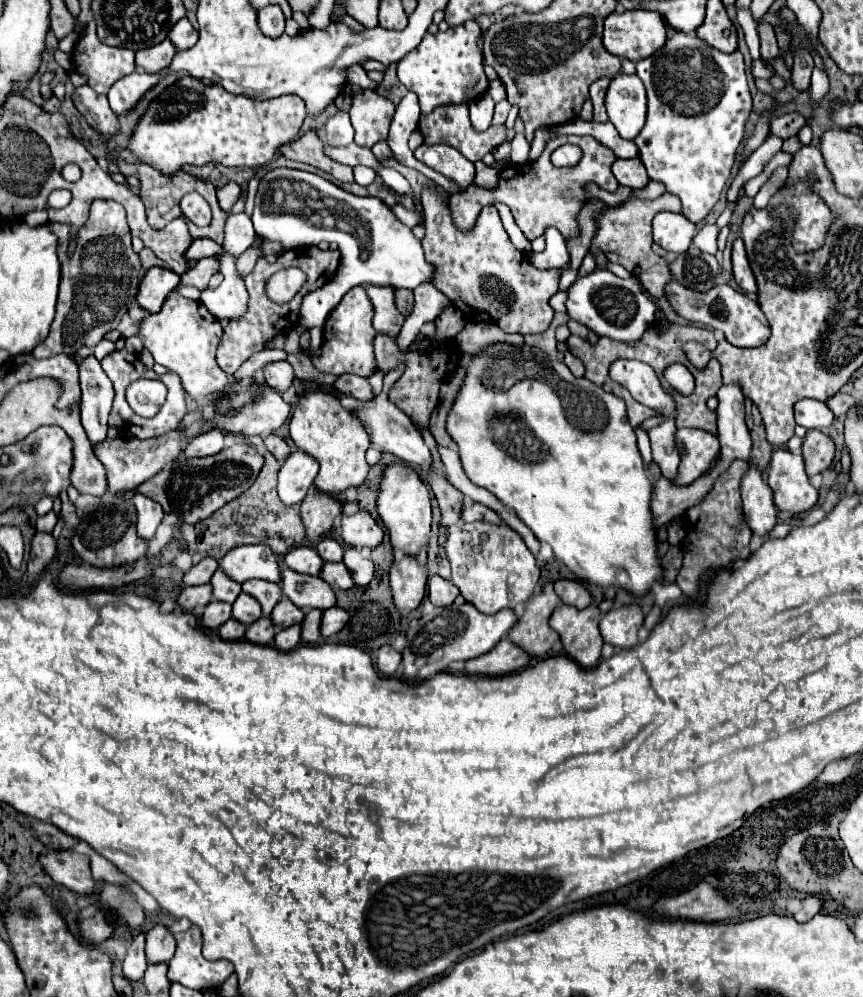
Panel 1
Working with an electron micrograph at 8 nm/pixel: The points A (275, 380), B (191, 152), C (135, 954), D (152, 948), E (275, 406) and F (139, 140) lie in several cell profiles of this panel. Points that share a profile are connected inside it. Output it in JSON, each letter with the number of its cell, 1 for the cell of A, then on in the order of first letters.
{"A":1,"B":2,"C":3,"D":4,"E":5,"F":2}

